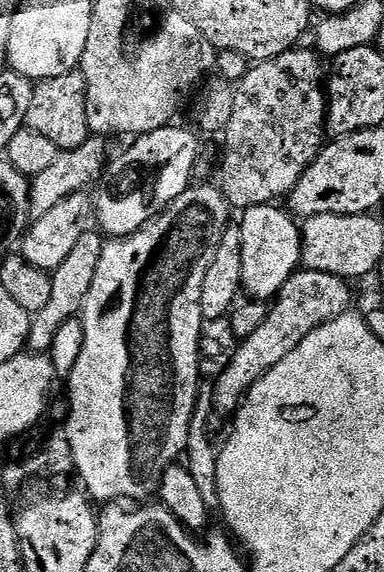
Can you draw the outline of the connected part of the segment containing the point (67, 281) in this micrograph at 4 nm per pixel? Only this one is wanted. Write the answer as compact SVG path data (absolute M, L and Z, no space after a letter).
M84 230L81 241L73 245L69 257L65 257L65 261L61 261L59 268L51 275L53 294L45 304L45 309L41 309L32 318L31 331L27 335L27 342L32 352L50 352L61 325L72 322L80 314L85 297L89 293L89 285L93 285L93 276L97 274L97 261L101 261L104 242L104 236L98 230Z

